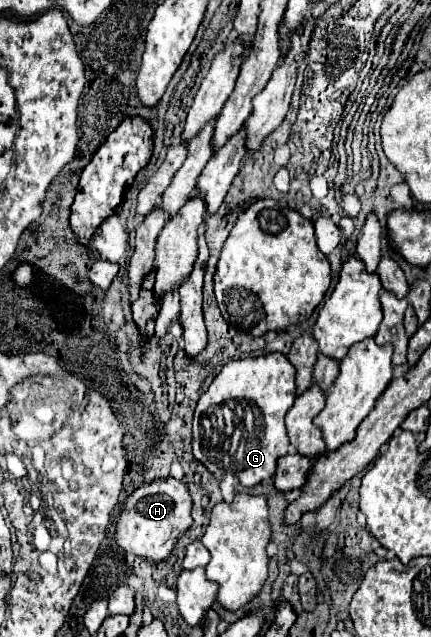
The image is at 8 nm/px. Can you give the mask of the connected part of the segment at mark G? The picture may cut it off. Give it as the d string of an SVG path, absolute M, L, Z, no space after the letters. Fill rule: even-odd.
M272 352L260 358L244 358L228 362L222 368L222 372L214 378L210 388L198 400L192 432L194 458L216 476L224 474L238 476L242 486L256 486L262 480L272 478L276 474L278 458L288 454L290 438L286 432L284 416L294 404L294 400L296 400L296 368L284 354ZM228 400L244 400L244 402L228 402ZM222 402L224 406L220 408L222 416L226 410L224 416L226 430L224 436L216 436L216 426L208 422L208 406L218 406ZM228 408L234 410L232 420Z

